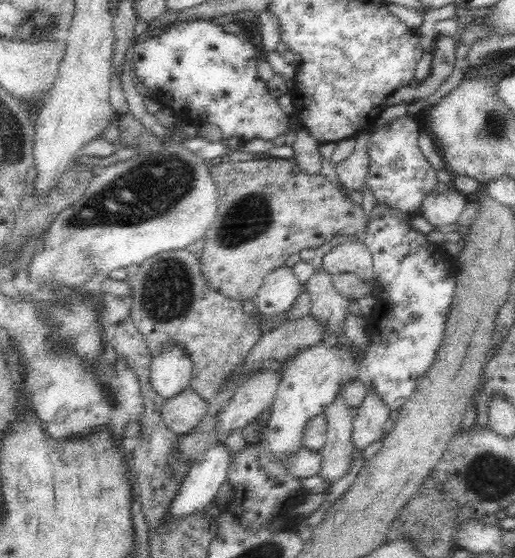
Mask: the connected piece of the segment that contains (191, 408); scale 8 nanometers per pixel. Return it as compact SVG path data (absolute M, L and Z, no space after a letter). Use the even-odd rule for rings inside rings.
M191 386L164 401L161 410L165 425L175 432L183 435L194 429L205 417L208 402L203 400Z

